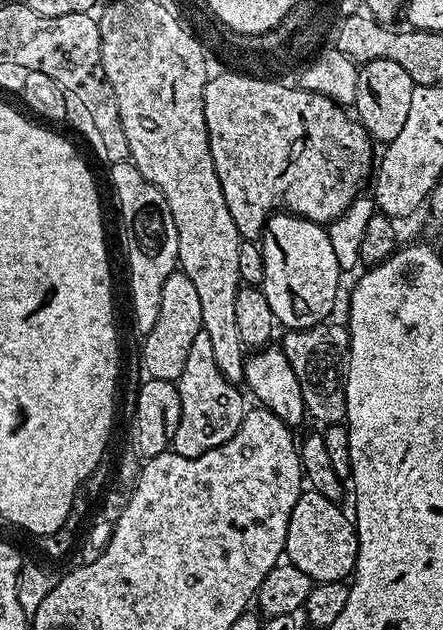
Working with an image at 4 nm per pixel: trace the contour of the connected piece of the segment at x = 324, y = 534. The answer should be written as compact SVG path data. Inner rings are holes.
M306 488L299 495L287 523L284 556L288 564L299 567L315 583L345 581L352 578L357 562L357 526L352 516L341 510L336 501Z

